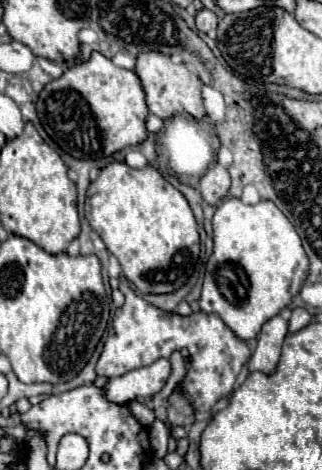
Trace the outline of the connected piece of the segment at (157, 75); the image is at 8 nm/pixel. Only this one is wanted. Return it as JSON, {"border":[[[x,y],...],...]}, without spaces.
{"border":[[[141,52],[137,56],[135,74],[141,80],[149,110],[153,114],[157,114],[159,118],[169,118],[169,116],[181,114],[181,112],[187,112],[197,120],[201,120],[205,116],[203,98],[201,98],[201,84],[203,82],[185,64],[175,64],[171,60],[171,56],[165,56],[163,52]]]}

